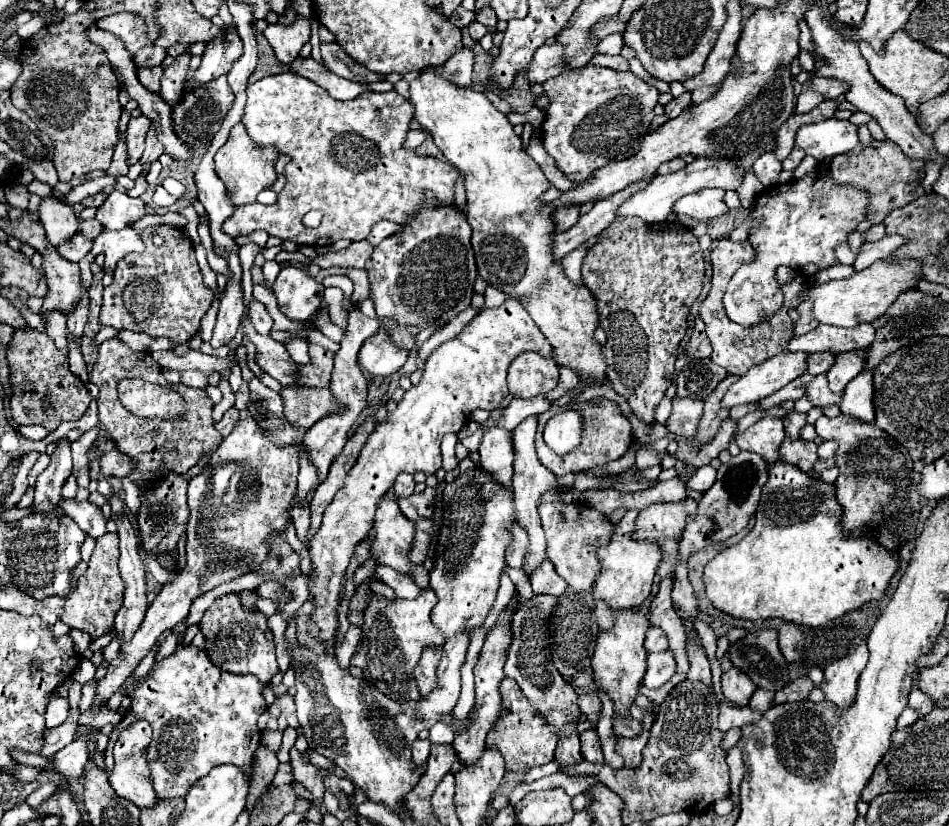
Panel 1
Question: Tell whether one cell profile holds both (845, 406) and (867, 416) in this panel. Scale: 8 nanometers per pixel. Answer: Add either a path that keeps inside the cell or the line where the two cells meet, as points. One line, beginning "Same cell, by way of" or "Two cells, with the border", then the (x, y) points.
Same cell, by way of (856, 405)

